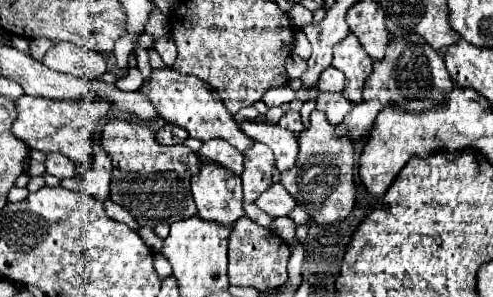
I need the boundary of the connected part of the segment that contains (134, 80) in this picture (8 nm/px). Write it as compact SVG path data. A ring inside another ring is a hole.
M138 67L130 69L130 75L126 75L124 79L116 81L116 87L122 91L138 91L138 87L142 85L142 75L138 71Z

